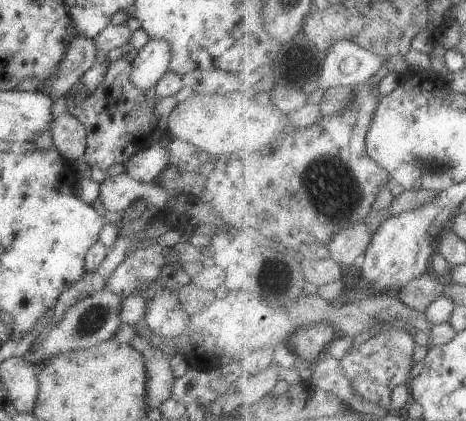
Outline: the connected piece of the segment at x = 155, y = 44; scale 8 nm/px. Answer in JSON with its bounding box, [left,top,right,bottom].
[130,39,171,92]

